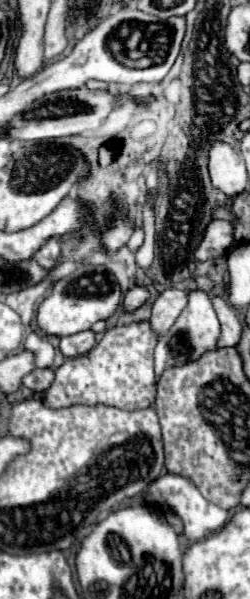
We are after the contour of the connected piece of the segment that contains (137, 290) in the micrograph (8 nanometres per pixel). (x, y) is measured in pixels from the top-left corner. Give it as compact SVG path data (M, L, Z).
M133 286L133 288L125 294L123 306L125 306L127 312L133 312L133 310L139 308L145 300L149 300L149 292L147 292L143 286Z

